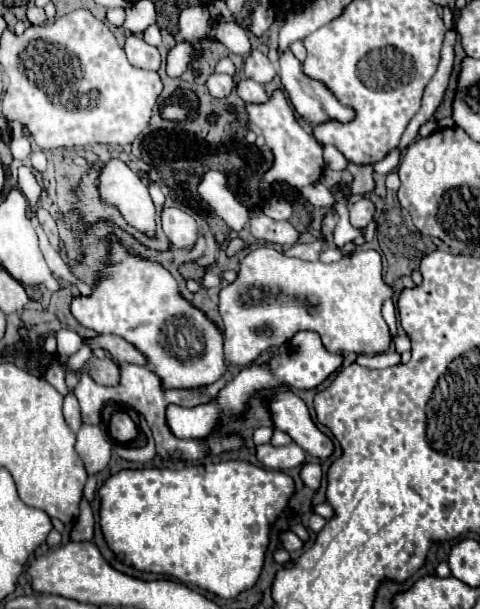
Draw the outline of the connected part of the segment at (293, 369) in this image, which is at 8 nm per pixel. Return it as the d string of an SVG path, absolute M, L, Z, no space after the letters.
M300 331L294 337L294 345L296 345L296 353L294 355L286 355L284 349L280 349L276 353L276 357L268 363L268 365L250 365L244 367L238 377L234 377L216 397L214 403L208 403L204 407L192 407L192 409L184 409L184 407L176 407L176 405L168 405L166 417L168 417L168 425L170 431L180 437L180 439L198 439L198 437L206 437L216 423L228 419L230 415L240 417L242 409L246 407L248 395L264 389L264 387L274 387L274 385L290 385L294 389L312 389L316 385L320 385L330 373L338 371L342 367L342 357L340 355L332 355L324 349L324 345L320 343L320 337L316 333L310 331Z

